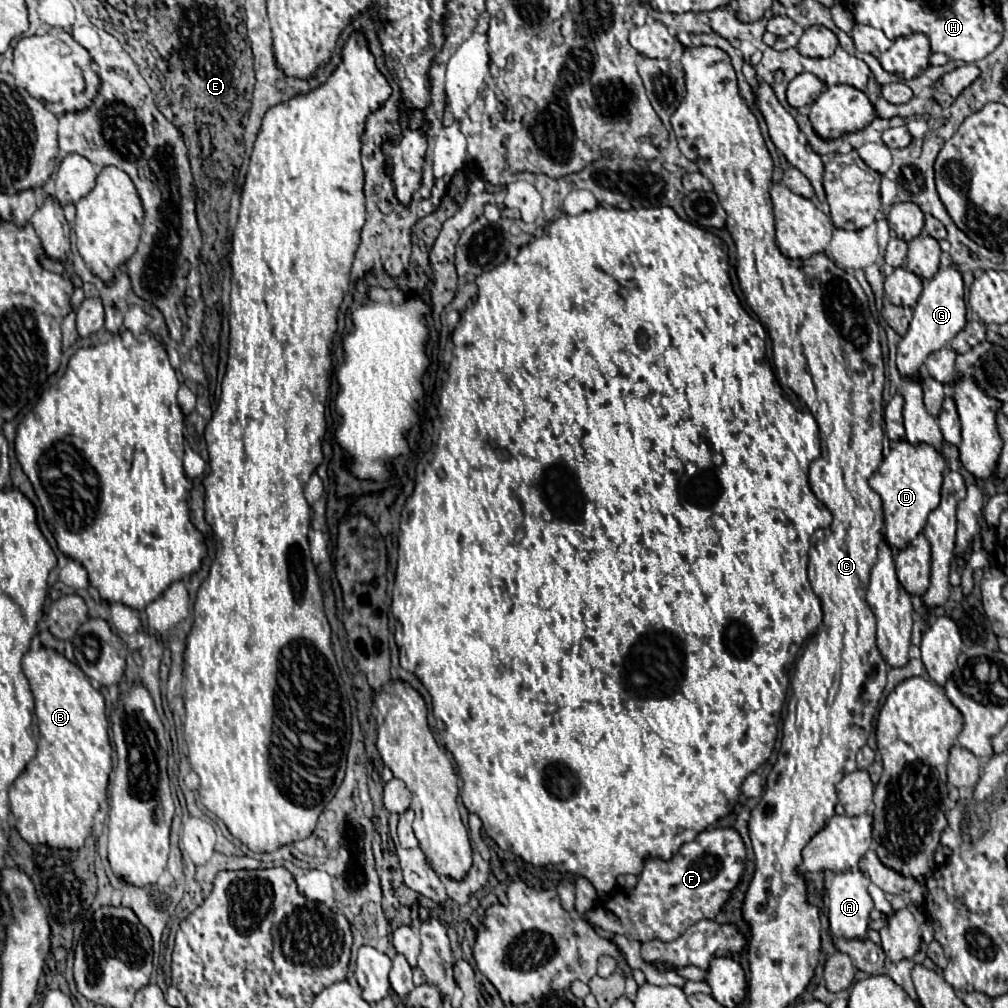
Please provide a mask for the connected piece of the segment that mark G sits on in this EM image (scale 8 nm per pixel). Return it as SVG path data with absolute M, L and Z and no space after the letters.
M950 264L948 268L940 268L932 280L924 282L924 290L914 308L914 318L910 322L910 328L898 344L898 354L896 354L898 372L904 378L920 382L920 368L926 362L928 354L934 350L946 348L950 340L964 328L964 324L966 324L964 284L962 284L960 272Z

